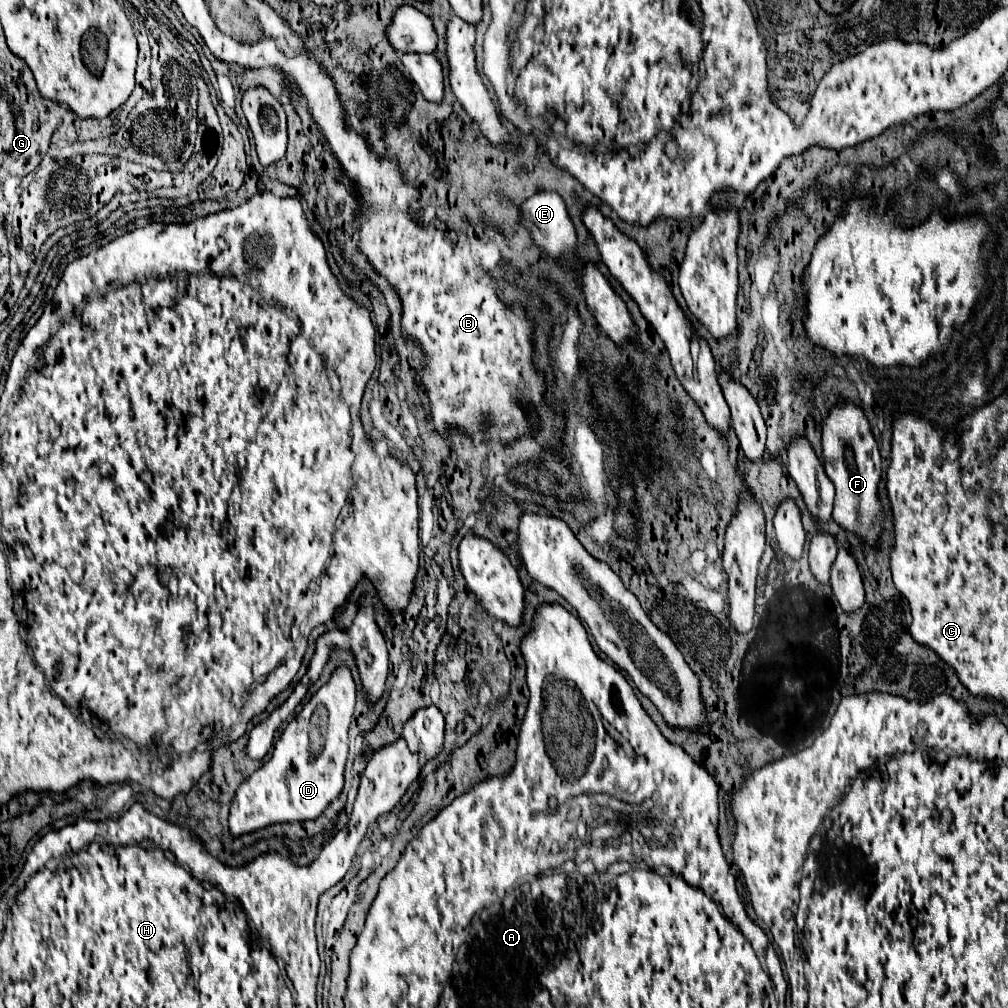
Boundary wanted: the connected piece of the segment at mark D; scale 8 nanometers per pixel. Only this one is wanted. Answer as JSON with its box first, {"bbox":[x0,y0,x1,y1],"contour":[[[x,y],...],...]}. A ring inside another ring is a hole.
{"bbox":[229,664,357,836],"contour":[[[343,664],[331,674],[329,682],[311,696],[311,700],[303,706],[303,710],[297,714],[297,718],[287,724],[283,736],[275,744],[275,752],[273,752],[271,760],[267,762],[269,766],[263,766],[263,774],[261,774],[263,778],[261,778],[259,788],[255,788],[255,792],[253,792],[253,788],[249,788],[247,792],[245,792],[245,788],[239,790],[241,794],[235,798],[235,802],[231,806],[231,816],[229,816],[229,832],[233,836],[255,832],[259,828],[265,828],[265,826],[277,824],[277,822],[315,820],[341,794],[343,772],[345,772],[345,762],[347,762],[347,754],[349,754],[349,726],[351,726],[353,714],[355,714],[355,700],[357,700],[357,684],[353,680],[351,668]],[[317,704],[325,704],[329,708],[329,722],[327,722],[325,746],[323,746],[321,754],[313,756],[311,740],[309,740],[309,726],[311,726],[309,720],[311,720],[311,714]],[[281,740],[295,740],[295,742],[299,742],[299,746],[287,750],[285,752],[287,756],[283,758]]]}

